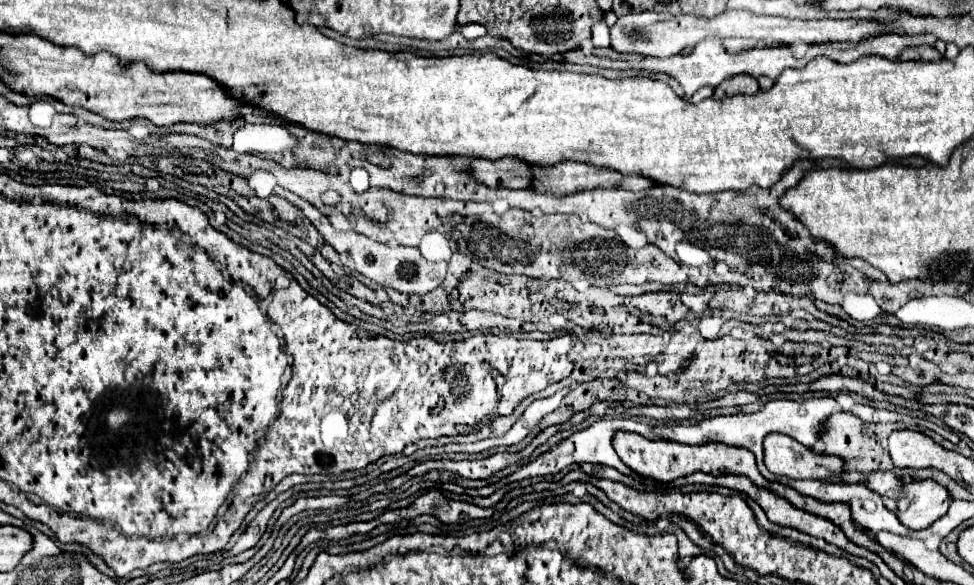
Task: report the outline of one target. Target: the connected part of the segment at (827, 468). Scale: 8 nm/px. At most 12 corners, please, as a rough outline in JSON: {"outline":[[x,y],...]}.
{"outline":[[780,433],[764,439],[774,475],[820,479],[846,475],[842,457],[814,453]]}

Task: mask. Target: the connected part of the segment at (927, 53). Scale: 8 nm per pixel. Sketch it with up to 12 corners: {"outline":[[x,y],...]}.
{"outline":[[934,47],[904,49],[902,61],[940,61]]}

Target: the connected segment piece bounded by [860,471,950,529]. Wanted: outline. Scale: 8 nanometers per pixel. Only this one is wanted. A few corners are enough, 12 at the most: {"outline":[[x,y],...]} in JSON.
{"outline":[[890,471],[860,481],[908,529],[926,529],[950,505],[930,479],[900,481]]}

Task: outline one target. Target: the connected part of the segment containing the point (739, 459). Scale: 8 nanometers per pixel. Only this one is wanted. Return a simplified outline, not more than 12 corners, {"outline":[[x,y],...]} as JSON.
{"outline":[[616,433],[618,457],[638,475],[740,473],[806,509],[806,495],[766,481],[754,453],[724,443],[682,445]]}

